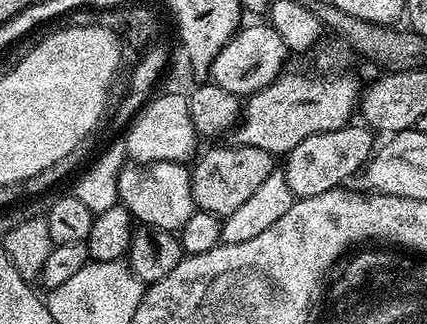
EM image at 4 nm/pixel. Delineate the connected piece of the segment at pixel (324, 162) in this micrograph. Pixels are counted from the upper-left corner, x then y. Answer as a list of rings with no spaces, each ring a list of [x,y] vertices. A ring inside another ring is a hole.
[[[349,123],[338,131],[326,131],[318,135],[310,135],[310,139],[302,139],[298,147],[294,147],[286,155],[288,161],[282,166],[286,183],[290,183],[293,198],[322,195],[322,191],[341,188],[347,177],[361,172],[368,164],[373,152],[373,130],[363,123]]]

